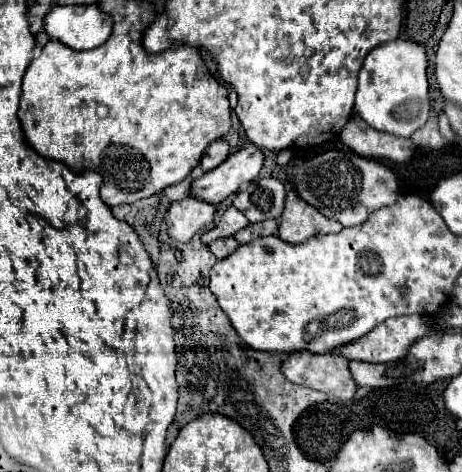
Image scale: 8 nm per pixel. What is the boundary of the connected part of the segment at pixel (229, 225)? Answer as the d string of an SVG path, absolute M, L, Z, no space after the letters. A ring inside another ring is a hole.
M229 206L229 208L225 210L225 214L221 216L219 224L217 224L213 230L205 232L205 234L201 236L201 240L203 240L205 244L211 244L211 242L217 240L217 238L233 236L235 232L243 230L245 226L249 226L249 220L247 220L247 218L245 218L245 216L243 216L235 206Z

